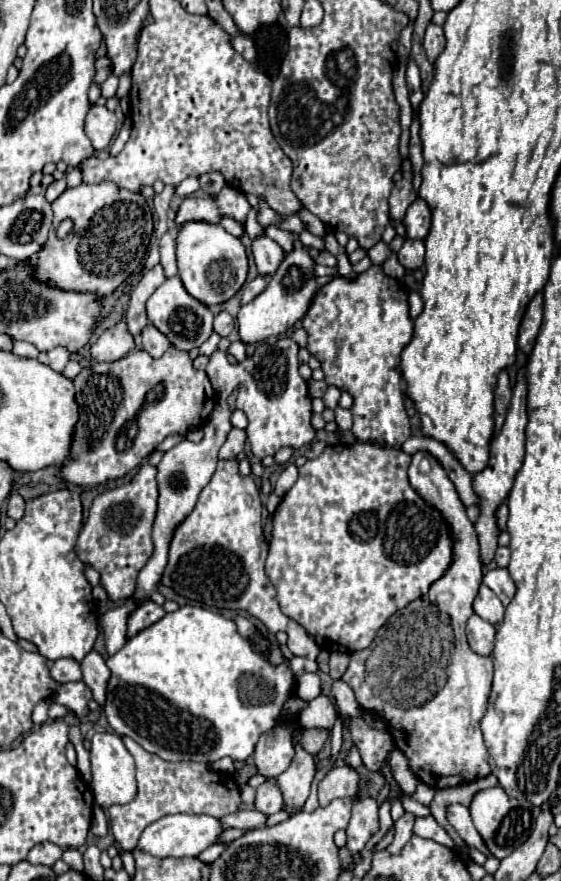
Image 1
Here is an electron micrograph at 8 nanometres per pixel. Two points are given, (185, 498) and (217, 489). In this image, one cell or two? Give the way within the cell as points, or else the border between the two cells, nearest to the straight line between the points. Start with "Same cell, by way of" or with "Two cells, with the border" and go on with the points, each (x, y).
Two cells, with the border (168, 550), (175, 527), (178, 527), (178, 524), (183, 522), (183, 519), (194, 509), (200, 492), (212, 479), (219, 459)

